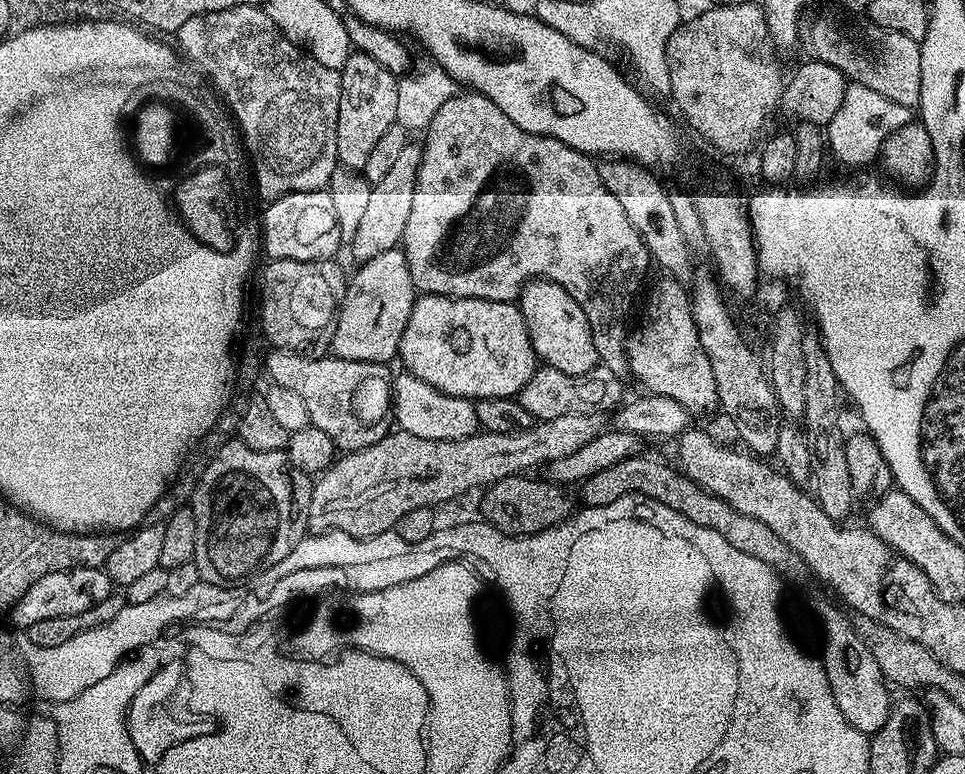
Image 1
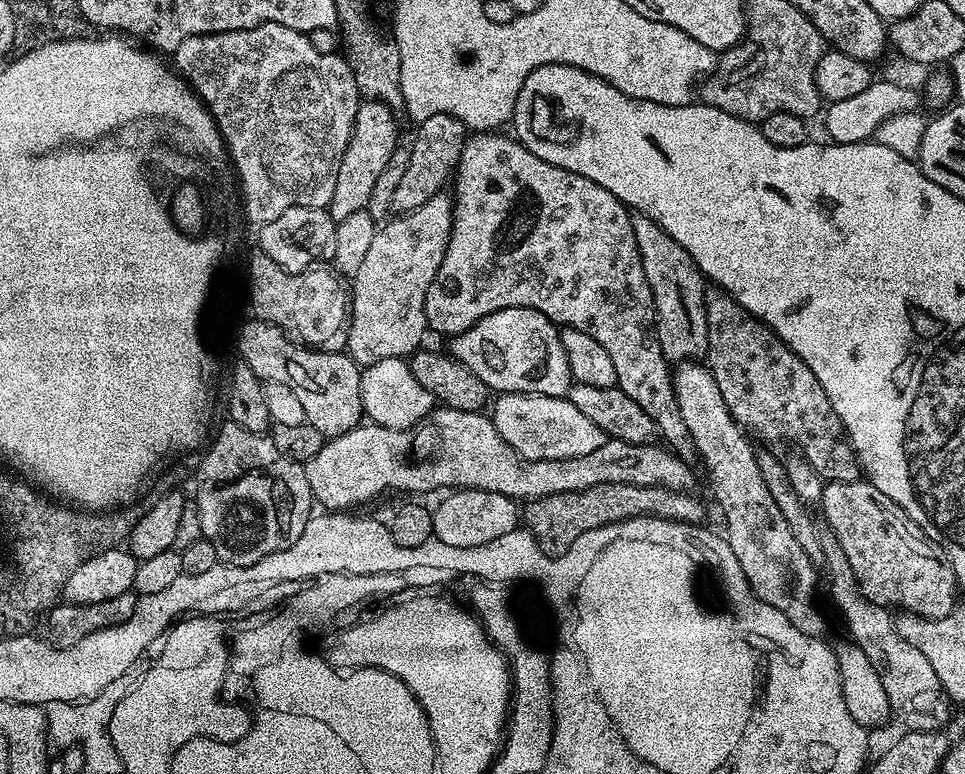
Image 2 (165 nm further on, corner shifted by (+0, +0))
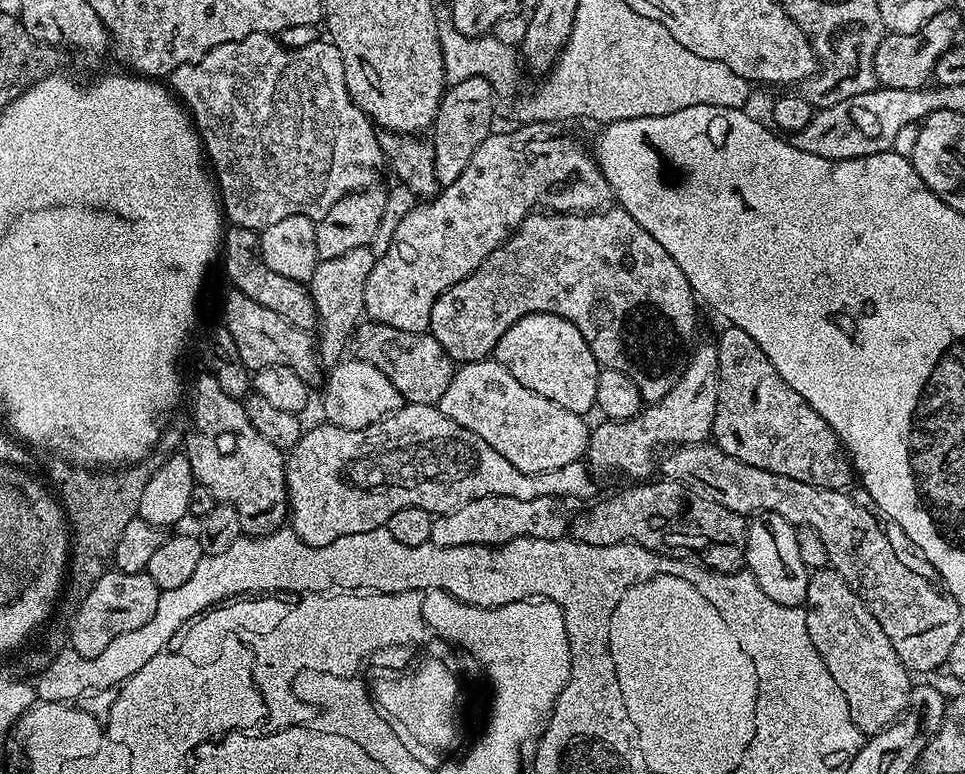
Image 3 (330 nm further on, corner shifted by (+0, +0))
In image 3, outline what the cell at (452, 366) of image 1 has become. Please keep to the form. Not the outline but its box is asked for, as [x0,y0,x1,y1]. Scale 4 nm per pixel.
[494,314,602,416]

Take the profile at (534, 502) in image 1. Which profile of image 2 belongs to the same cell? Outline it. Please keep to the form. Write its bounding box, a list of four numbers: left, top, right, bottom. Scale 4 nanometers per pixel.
[522,482,704,558]

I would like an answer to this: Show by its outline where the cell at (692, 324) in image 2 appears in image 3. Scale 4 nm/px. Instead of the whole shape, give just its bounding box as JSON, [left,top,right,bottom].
[586,342,718,482]

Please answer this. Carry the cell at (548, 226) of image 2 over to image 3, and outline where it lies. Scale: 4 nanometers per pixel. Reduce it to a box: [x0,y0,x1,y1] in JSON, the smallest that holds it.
[427,206,698,405]

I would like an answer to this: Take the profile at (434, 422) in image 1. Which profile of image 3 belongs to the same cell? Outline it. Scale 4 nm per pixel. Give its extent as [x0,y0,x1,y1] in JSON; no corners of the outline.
[322,358,402,430]

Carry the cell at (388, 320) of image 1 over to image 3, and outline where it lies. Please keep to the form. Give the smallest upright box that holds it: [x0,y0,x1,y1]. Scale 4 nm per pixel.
[364,122,613,334]

